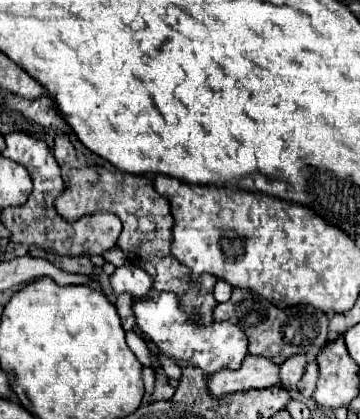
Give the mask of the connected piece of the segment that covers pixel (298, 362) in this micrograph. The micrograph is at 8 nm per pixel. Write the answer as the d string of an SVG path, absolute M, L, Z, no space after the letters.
M305 354L287 358L287 362L283 362L281 370L279 370L279 386L283 386L285 390L291 390L291 392L299 392L297 384L299 384L299 380L303 376L305 364L307 364Z

